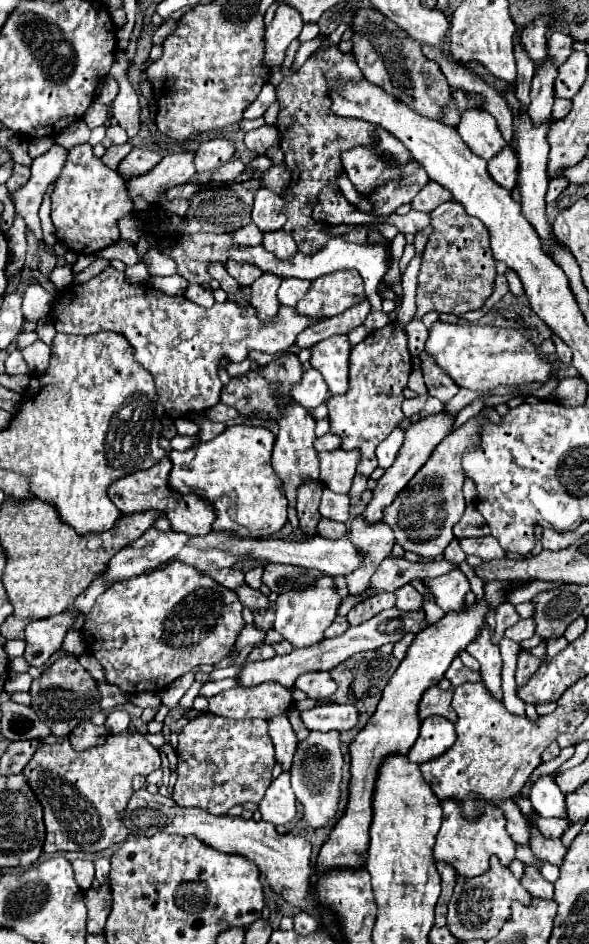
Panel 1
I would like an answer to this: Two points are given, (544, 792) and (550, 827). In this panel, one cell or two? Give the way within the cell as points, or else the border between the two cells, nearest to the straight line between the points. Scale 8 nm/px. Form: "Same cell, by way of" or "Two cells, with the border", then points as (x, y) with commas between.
Two cells, with the border (533, 811), (535, 811), (535, 813), (538, 813), (540, 816), (543, 816), (544, 818), (561, 818), (562, 820), (569, 820)

